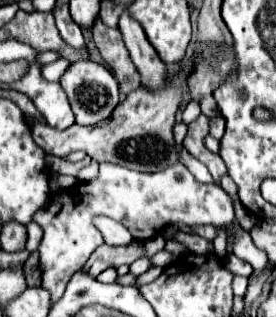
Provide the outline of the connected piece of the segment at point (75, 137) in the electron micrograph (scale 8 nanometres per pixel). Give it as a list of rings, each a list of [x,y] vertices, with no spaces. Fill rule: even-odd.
[[[178,76],[176,82],[166,84],[162,90],[146,90],[138,88],[122,98],[122,102],[114,108],[112,116],[106,122],[98,122],[94,126],[70,126],[66,130],[50,128],[48,124],[40,124],[28,120],[32,128],[34,142],[42,146],[48,154],[66,156],[74,150],[84,150],[92,160],[120,164],[138,172],[158,172],[178,162],[180,146],[174,142],[172,128],[174,116],[180,102],[188,102],[186,76]]]

